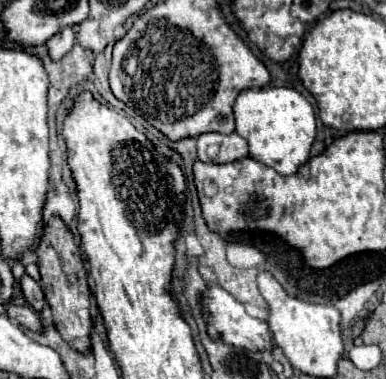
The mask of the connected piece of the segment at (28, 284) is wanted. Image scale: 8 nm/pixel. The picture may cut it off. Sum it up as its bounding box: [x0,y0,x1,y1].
[20,275,46,311]

